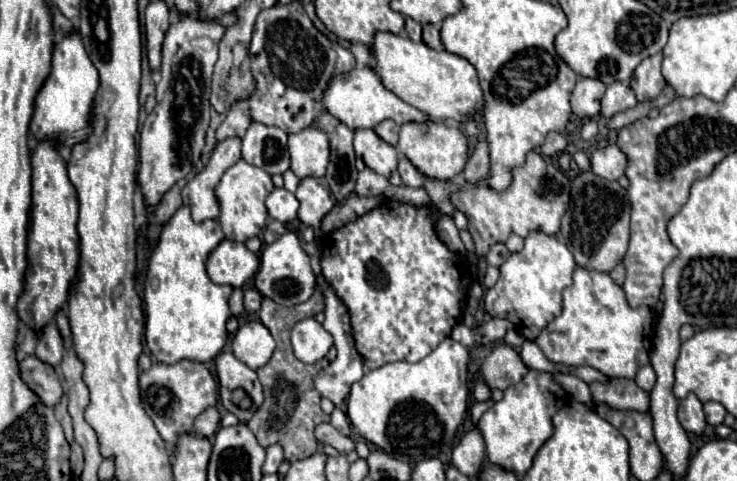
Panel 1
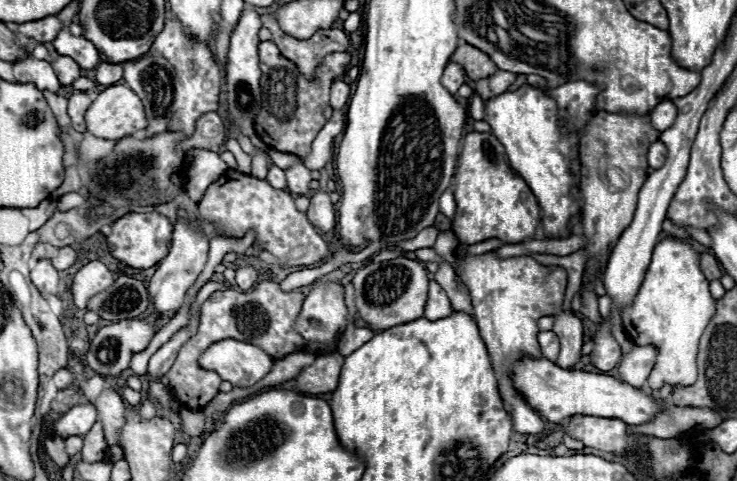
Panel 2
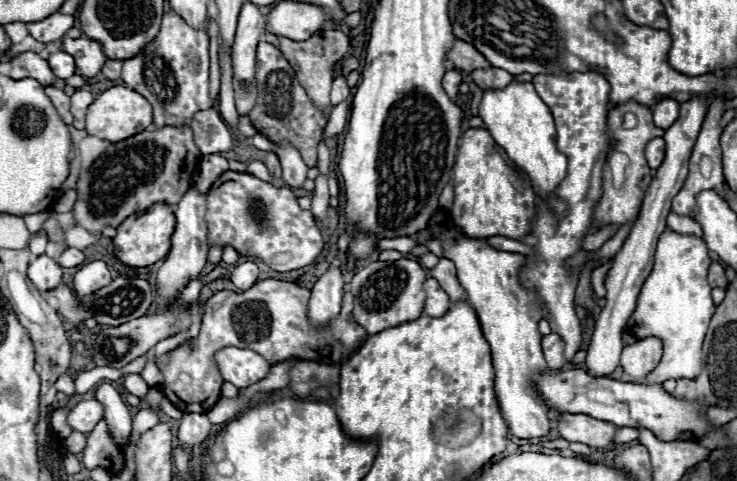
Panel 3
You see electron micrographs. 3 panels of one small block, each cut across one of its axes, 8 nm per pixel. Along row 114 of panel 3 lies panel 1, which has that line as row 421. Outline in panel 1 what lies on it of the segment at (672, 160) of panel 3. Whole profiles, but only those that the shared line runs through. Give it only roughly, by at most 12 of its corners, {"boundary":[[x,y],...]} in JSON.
{"boundary":[[694,394],[680,400],[678,422],[686,432],[700,434],[706,418]]}

